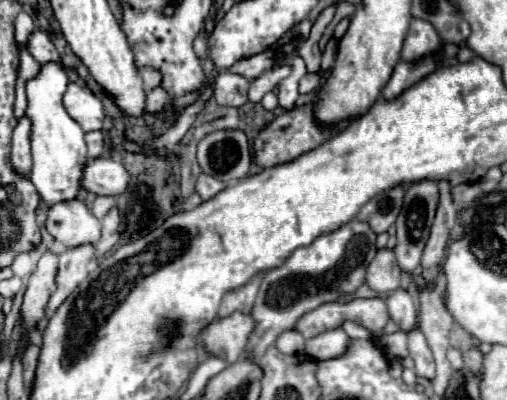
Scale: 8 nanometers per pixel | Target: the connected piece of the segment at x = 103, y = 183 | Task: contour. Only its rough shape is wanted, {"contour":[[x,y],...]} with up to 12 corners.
{"contour":[[111,158],[89,160],[83,188],[119,196],[131,174]]}

